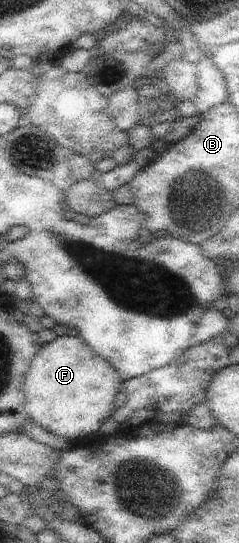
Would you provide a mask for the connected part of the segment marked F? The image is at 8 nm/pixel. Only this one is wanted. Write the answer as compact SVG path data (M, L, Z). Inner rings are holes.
M56 336L38 351L32 367L24 379L26 411L30 419L46 431L88 441L100 436L100 427L113 415L114 399L123 391L124 381L120 372L104 357L98 355L81 336Z

